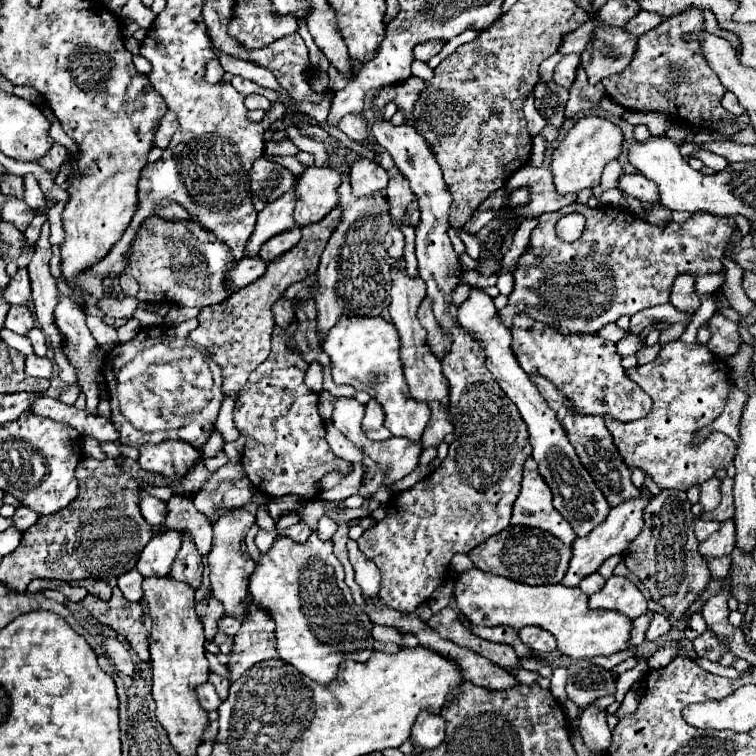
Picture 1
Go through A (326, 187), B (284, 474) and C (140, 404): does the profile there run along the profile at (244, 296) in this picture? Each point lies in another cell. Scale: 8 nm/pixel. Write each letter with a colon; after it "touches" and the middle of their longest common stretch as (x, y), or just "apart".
A: touches (320, 219)
B: touches (259, 364)
C: touches (207, 353)

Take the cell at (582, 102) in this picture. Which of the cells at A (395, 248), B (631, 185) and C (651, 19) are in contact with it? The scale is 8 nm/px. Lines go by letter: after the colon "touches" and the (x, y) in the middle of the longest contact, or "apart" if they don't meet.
A: apart
B: apart
C: apart

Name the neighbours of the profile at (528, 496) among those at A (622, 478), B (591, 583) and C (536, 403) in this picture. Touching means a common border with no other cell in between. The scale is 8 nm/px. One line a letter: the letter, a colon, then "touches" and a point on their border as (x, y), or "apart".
A: apart
B: apart
C: touches (553, 504)

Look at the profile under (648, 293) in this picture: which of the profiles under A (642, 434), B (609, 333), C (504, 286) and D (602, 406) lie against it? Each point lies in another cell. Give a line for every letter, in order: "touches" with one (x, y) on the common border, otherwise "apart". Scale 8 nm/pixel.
A: apart
B: touches (606, 324)
C: touches (513, 285)
D: touches (549, 325)

